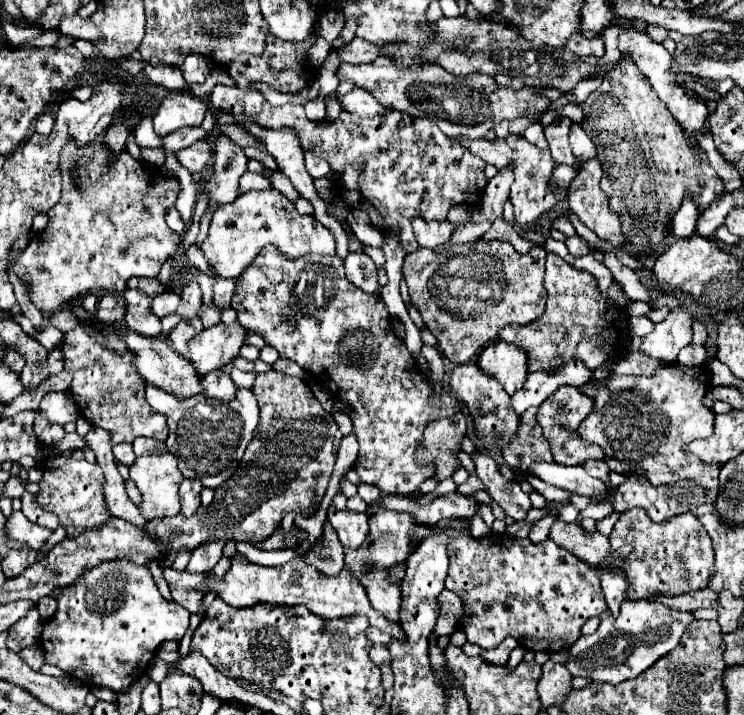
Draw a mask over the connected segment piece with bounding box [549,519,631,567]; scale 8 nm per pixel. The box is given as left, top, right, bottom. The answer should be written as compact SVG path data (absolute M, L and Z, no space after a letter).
M556 519L549 531L549 539L558 546L587 561L591 567L623 567L625 559L631 553L631 545L623 545L619 549L611 549L611 543L605 535L595 531L589 535L583 527L563 523Z

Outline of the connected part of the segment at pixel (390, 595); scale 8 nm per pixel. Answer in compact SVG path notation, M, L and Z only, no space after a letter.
M369 569L363 579L361 585L367 589L367 597L371 601L371 605L383 613L383 617L387 617L387 621L395 621L399 623L399 607L401 607L401 589L391 583L389 573L387 571L377 571L377 569Z

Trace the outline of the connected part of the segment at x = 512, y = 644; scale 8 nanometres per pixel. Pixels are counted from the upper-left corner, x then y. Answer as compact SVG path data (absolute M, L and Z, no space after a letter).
M507 637L505 641L501 641L495 649L489 649L489 651L483 651L483 661L485 663L491 663L491 665L505 665L511 651L517 647L517 641L513 637Z

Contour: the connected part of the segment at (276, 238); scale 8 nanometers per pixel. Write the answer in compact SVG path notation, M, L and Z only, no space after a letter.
M277 189L249 191L239 195L233 203L223 205L211 221L209 235L201 243L201 251L209 261L217 279L235 279L253 261L253 257L265 245L277 245L289 259L297 259L309 253L335 255L335 239L327 227L323 227L313 215L299 215L285 195Z

